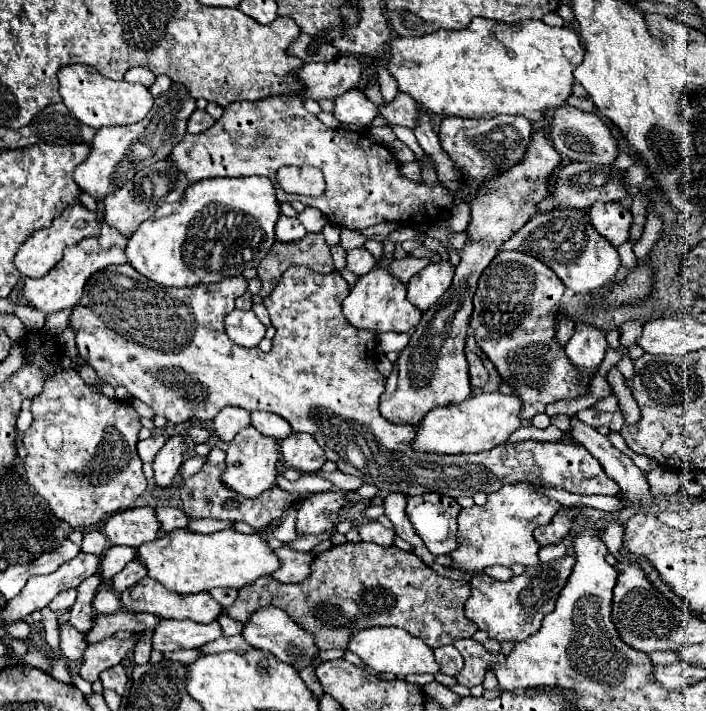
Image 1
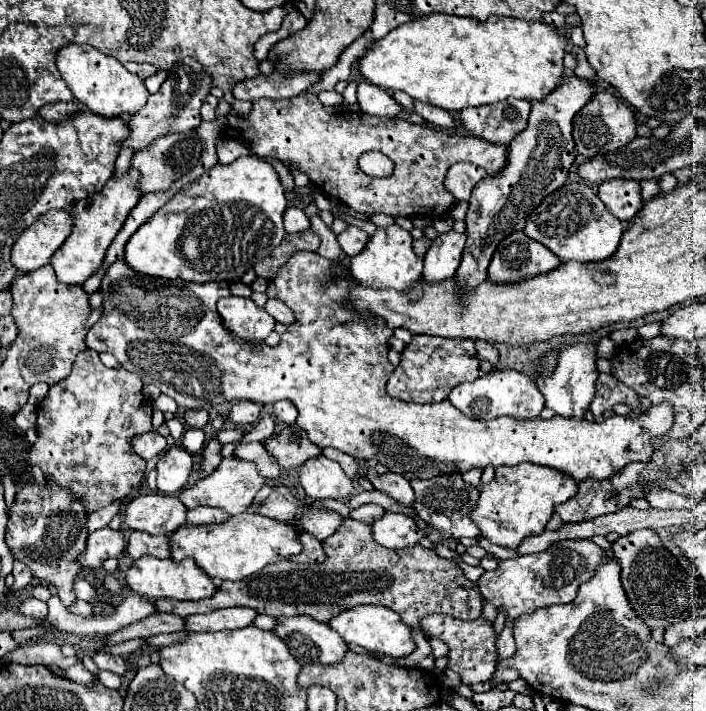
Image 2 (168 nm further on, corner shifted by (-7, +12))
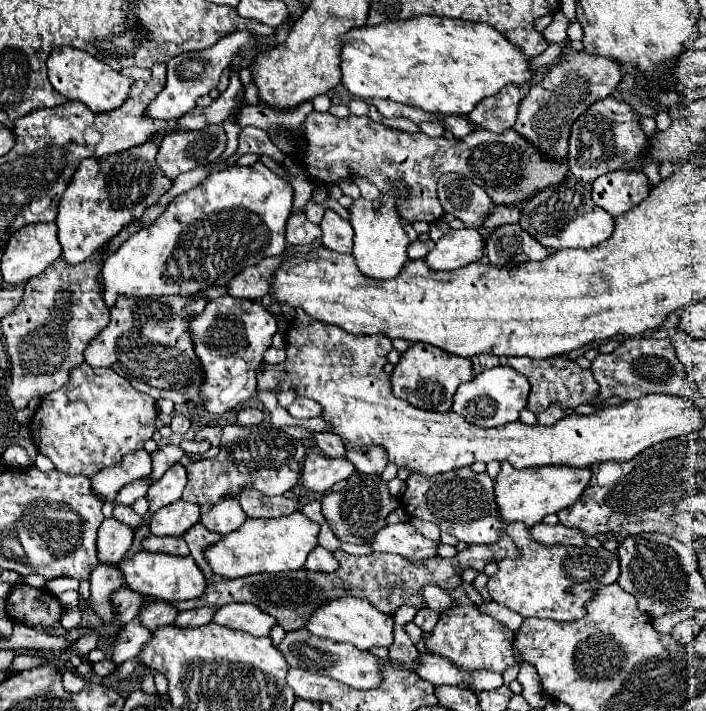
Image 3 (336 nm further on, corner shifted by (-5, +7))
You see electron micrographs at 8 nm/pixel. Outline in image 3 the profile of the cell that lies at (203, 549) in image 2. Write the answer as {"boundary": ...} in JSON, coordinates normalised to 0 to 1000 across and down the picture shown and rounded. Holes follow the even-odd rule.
{"boundary":[[[428,719],[402,730],[348,730],[348,736],[326,752],[317,752],[306,767],[292,772],[292,786],[303,806],[320,814],[337,814],[363,806],[399,806],[428,800],[433,783],[450,769],[453,738],[439,733]]]}

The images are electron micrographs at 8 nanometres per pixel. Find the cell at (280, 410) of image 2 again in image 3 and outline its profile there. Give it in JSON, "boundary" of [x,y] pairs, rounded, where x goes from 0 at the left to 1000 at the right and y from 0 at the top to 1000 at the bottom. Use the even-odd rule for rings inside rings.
{"boundary":[[[425,558],[425,561],[419,561],[411,572],[408,572],[408,581],[414,584],[414,586],[453,586],[453,581],[456,581],[456,575],[453,575],[453,570],[448,570],[448,564],[442,564],[442,561],[433,561],[433,558]]]}

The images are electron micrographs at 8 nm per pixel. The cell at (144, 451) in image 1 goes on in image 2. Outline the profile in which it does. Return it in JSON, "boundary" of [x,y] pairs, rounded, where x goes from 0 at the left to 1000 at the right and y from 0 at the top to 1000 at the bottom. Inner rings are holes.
{"boundary":[[[207,608],[201,613],[190,616],[190,633],[204,644],[212,647],[218,641],[227,641],[235,633],[235,616],[227,613],[224,608]]]}

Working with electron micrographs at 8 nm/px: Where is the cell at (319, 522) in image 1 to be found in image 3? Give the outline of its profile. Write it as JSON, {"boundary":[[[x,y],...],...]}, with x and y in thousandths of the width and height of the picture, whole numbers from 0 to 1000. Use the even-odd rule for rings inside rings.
{"boundary":[[[439,637],[428,660],[428,682],[445,693],[465,693],[476,677],[493,674],[504,657],[490,643],[462,643],[456,637]]]}

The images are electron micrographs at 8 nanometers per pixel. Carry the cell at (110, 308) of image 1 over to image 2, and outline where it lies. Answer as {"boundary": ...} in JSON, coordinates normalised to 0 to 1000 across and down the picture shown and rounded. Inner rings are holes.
{"boundary":[[[419,354],[391,385],[388,394],[382,394],[380,399],[380,419],[394,419],[399,422],[416,442],[416,453],[405,461],[405,467],[399,470],[399,478],[397,484],[388,489],[388,487],[380,487],[377,481],[351,481],[351,478],[340,478],[337,473],[331,473],[331,467],[323,467],[323,461],[314,456],[314,447],[309,444],[309,436],[306,436],[306,425],[312,419],[320,419],[326,416],[326,394],[314,394],[314,397],[289,397],[289,399],[278,399],[278,397],[263,397],[263,394],[229,394],[229,391],[221,391],[221,388],[201,388],[198,383],[190,383],[176,366],[164,366],[147,385],[144,391],[144,402],[142,402],[142,411],[147,414],[147,425],[144,425],[144,447],[125,464],[122,470],[122,487],[136,492],[136,495],[156,495],[159,501],[167,504],[167,509],[181,520],[181,523],[190,523],[198,529],[198,534],[207,540],[218,540],[227,546],[229,554],[241,557],[249,563],[252,571],[258,574],[266,574],[266,577],[278,577],[278,574],[292,574],[292,568],[297,571],[312,571],[312,568],[320,568],[320,565],[331,565],[331,563],[357,563],[357,565],[368,565],[368,568],[388,568],[394,563],[411,563],[419,574],[422,574],[422,591],[419,596],[436,608],[436,616],[450,624],[453,630],[479,630],[482,636],[490,636],[496,641],[501,641],[504,647],[533,647],[538,653],[544,653],[552,664],[561,664],[561,667],[569,667],[575,675],[598,675],[598,672],[615,672],[615,669],[635,669],[635,667],[657,667],[669,658],[691,658],[691,655],[728,655],[728,653],[737,653],[737,650],[754,650],[754,653],[765,653],[765,655],[776,655],[776,658],[788,658],[793,664],[799,664],[802,669],[824,678],[824,675],[858,675],[864,669],[870,669],[873,664],[878,664],[887,653],[892,650],[915,650],[921,647],[921,641],[926,641],[926,630],[921,627],[921,616],[924,613],[938,613],[941,608],[946,608],[955,596],[955,579],[946,568],[935,568],[935,571],[921,571],[915,582],[909,585],[864,585],[864,588],[856,588],[856,591],[847,591],[847,594],[833,594],[833,591],[807,591],[807,588],[799,588],[799,585],[788,585],[782,591],[768,591],[768,588],[759,588],[759,591],[745,591],[745,594],[734,594],[728,588],[720,588],[720,585],[711,585],[711,588],[703,588],[703,591],[669,591],[663,585],[657,585],[649,574],[643,574],[635,563],[626,563],[626,565],[615,565],[615,568],[581,568],[581,565],[569,565],[569,563],[558,563],[547,554],[547,536],[558,522],[558,515],[552,512],[550,506],[550,475],[555,473],[555,464],[547,459],[547,453],[541,447],[518,447],[513,444],[513,439],[507,439],[496,422],[496,402],[499,402],[499,394],[496,394],[496,383],[484,385],[484,388],[476,388],[476,371],[473,366],[465,366],[448,354]]]}

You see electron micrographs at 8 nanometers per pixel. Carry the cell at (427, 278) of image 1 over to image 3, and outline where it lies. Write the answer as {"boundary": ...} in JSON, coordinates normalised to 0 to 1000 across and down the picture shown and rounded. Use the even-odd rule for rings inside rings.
{"boundary":[[[637,322],[626,336],[618,339],[618,347],[603,359],[603,370],[618,381],[652,378],[663,370],[671,370],[686,361],[686,336],[677,322]]]}

